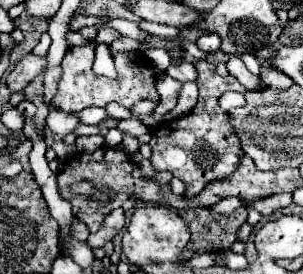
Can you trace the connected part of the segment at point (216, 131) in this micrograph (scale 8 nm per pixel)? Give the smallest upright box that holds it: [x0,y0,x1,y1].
[150,61,247,197]

